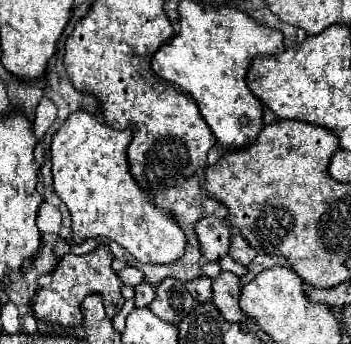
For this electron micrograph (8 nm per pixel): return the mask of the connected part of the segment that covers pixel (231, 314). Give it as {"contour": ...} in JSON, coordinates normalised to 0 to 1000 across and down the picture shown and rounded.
{"contour":[[[632,788],[615,811],[604,811],[604,881],[627,904],[627,916],[655,939],[701,933],[701,916],[678,904],[678,858],[684,858],[684,811],[667,794]]]}

